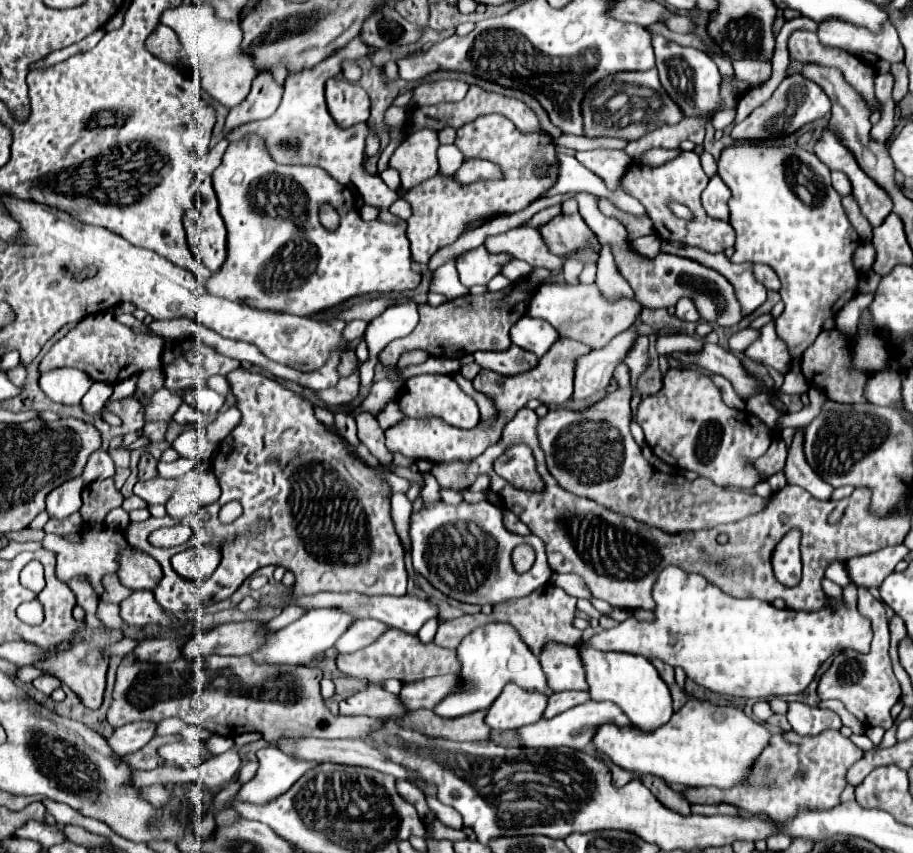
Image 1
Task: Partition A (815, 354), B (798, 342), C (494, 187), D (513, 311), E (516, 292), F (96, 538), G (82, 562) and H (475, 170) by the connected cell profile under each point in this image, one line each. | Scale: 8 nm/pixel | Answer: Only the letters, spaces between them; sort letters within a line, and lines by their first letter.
A
B
C
D E
F G
H

